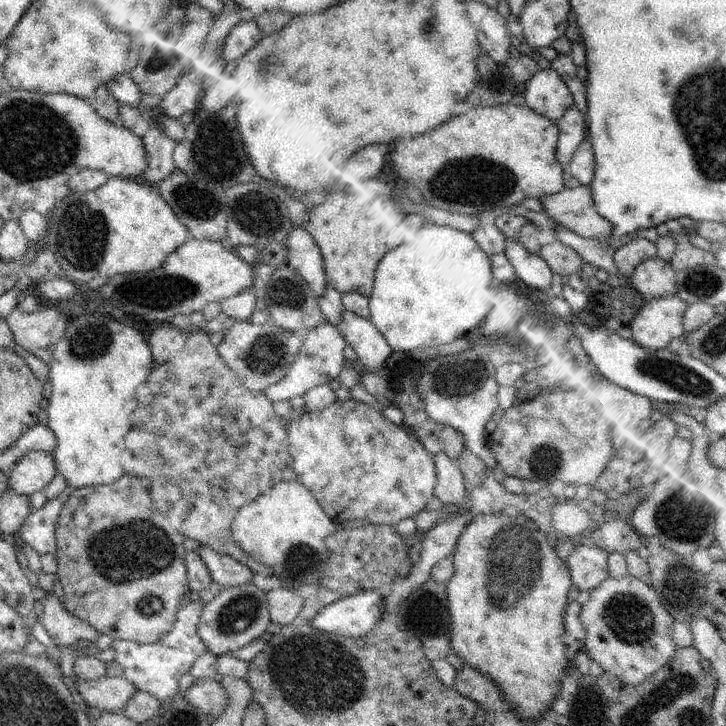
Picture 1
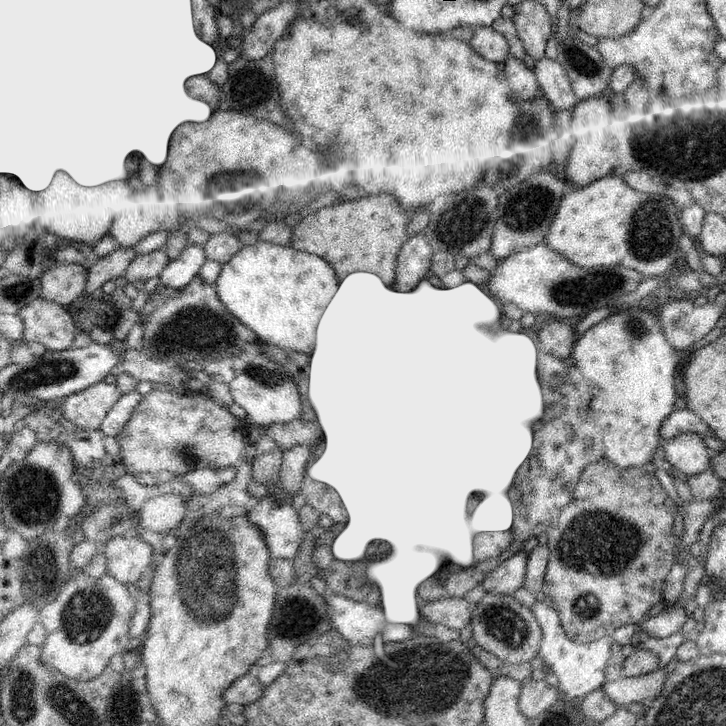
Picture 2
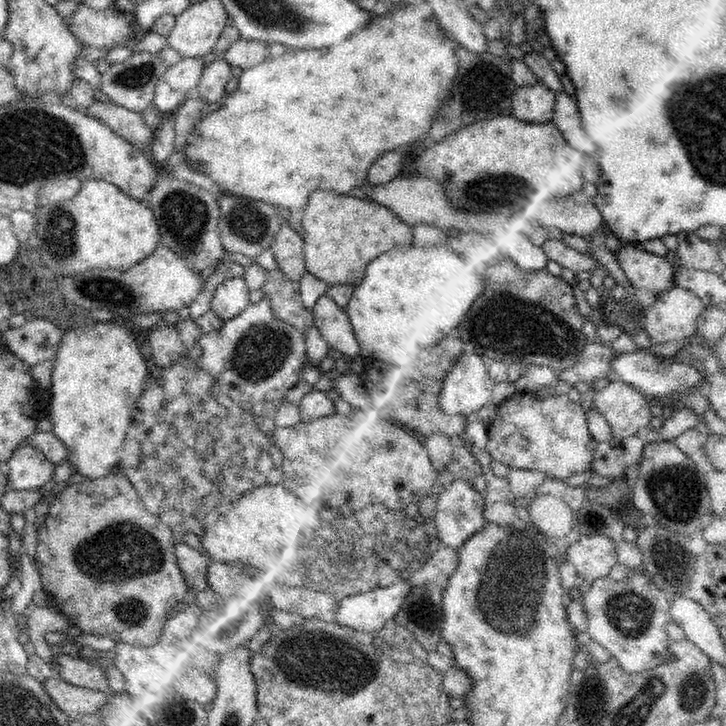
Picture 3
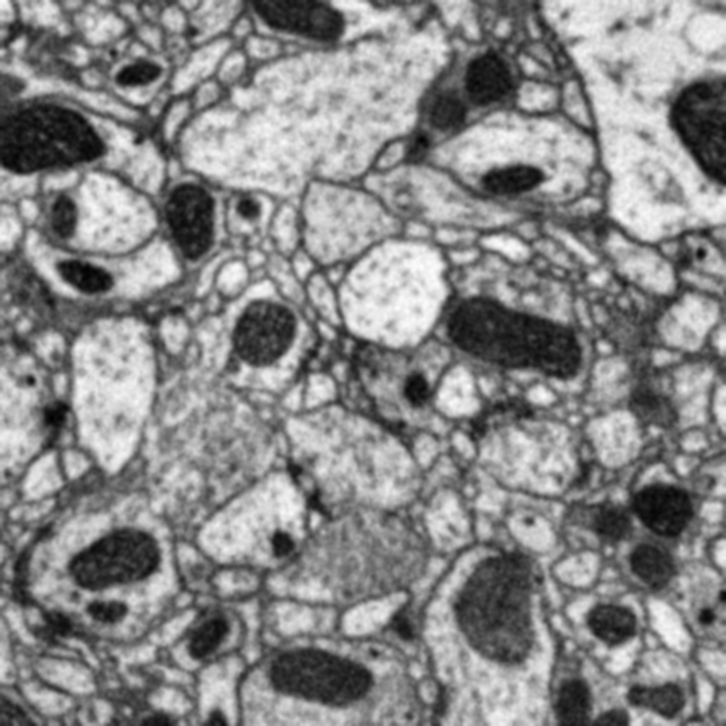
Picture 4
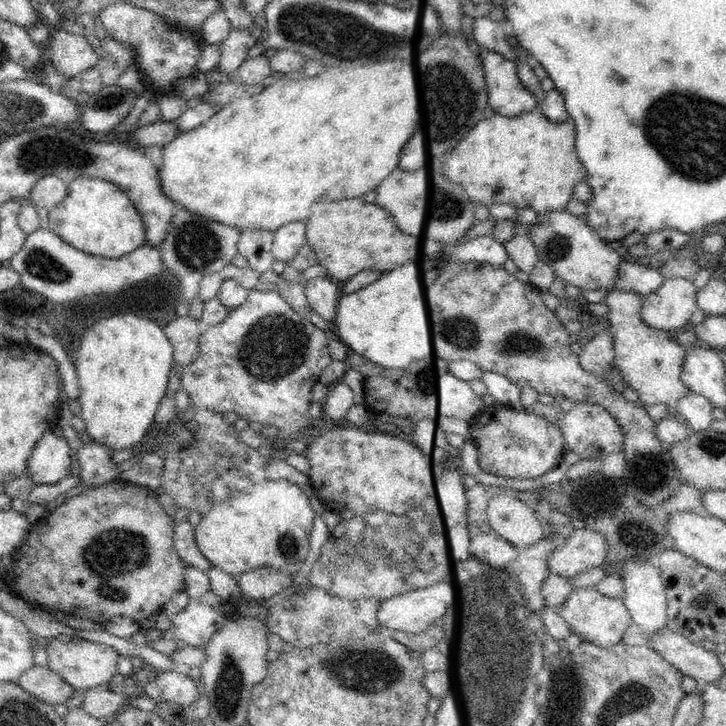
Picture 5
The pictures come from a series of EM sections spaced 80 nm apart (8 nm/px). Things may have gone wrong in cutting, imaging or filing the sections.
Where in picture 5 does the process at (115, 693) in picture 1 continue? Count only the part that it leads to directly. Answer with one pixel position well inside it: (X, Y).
(41, 682)

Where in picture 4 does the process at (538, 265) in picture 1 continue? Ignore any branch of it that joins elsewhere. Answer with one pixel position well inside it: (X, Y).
(503, 243)

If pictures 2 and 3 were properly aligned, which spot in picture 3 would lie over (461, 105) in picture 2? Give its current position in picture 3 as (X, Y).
(275, 109)

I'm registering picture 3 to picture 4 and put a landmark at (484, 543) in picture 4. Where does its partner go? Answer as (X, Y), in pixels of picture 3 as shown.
(498, 533)

